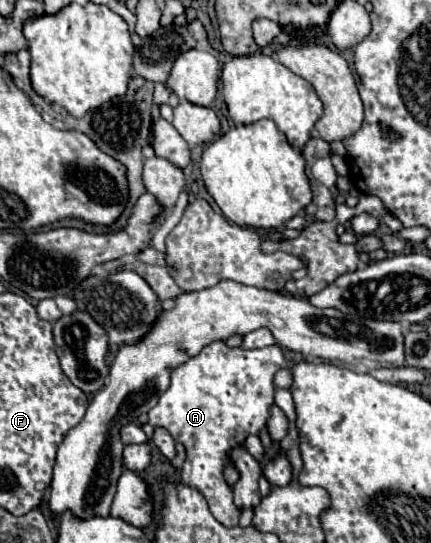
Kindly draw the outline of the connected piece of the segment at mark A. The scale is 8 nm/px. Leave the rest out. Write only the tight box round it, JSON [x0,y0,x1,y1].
[149,340,287,526]

